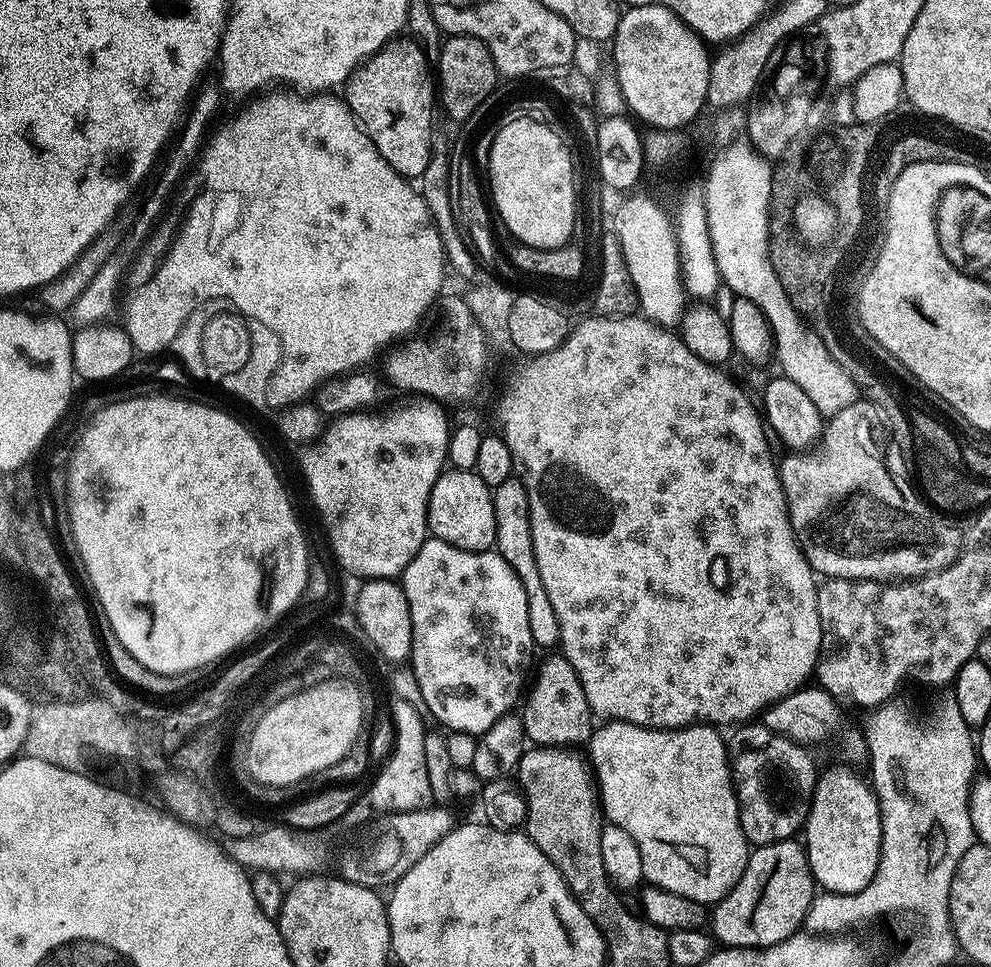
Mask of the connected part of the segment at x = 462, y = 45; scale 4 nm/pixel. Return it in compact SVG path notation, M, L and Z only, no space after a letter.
M448 36L440 48L440 61L435 61L438 73L438 104L452 120L468 120L488 100L496 88L498 73L490 50L473 36Z

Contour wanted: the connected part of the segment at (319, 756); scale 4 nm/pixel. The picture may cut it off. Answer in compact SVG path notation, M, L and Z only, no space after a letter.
M335 678L310 686L266 710L261 721L254 728L249 740L247 770L261 786L269 784L272 790L287 784L299 785L310 774L334 766L338 758L345 756L354 746L358 734L365 727L362 710L362 692L356 684L348 679Z

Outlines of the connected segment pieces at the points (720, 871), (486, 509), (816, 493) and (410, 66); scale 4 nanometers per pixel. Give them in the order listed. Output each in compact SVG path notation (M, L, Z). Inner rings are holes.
M610 720L601 723L592 733L591 740L586 744L587 755L590 757L590 767L594 773L594 779L598 785L600 806L606 817L607 823L622 826L630 838L634 838L634 846L638 846L638 854L642 854L642 870L644 880L649 885L670 891L673 894L690 898L694 902L715 906L720 899L734 887L738 878L748 865L750 845L744 837L744 831L740 825L740 807L736 801L736 792L732 789L732 770L728 758L728 745L725 737L720 737L715 727L710 724L691 724L688 728L643 728L637 724L627 724L621 720Z
M475 470L468 472L441 472L428 503L428 530L435 539L458 550L487 552L496 546L496 523L492 489L478 478Z
M867 402L850 403L845 406L845 408L842 409L837 416L831 417L831 419L827 421L826 427L822 433L822 445L824 444L824 453L822 453L820 457L808 456L812 454L788 454L788 457L786 457L784 461L782 459L779 461L778 467L780 469L780 481L782 482L782 486L784 487L784 497L786 498L786 502L788 503L788 513L790 514L792 529L794 530L794 534L796 535L797 542L800 544L800 549L804 551L804 556L808 560L808 565L812 567L813 572L819 574L821 577L831 578L833 580L850 580L853 582L857 580L874 580L877 582L908 582L913 578L927 577L942 572L951 564L956 563L956 559L960 557L960 553L962 551L962 532L959 532L959 530L956 529L950 521L948 521L951 519L937 514L935 511L933 511L931 507L929 507L927 503L925 503L923 499L921 499L919 495L917 495L918 497L907 496L907 494L904 493L898 485L896 485L895 478L892 477L890 473L888 473L888 464L886 461L884 461L884 437L886 437L886 431L882 421L879 420L879 414L880 412L878 411L878 409L876 409L874 405Z
M404 39L389 40L373 56L353 69L343 85L342 99L360 121L365 134L374 142L378 154L394 166L398 175L419 178L432 156L434 72L430 60L428 64L427 54L414 41Z

